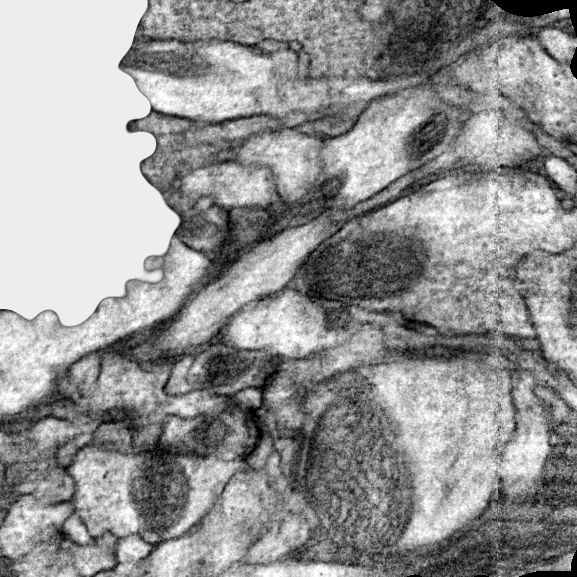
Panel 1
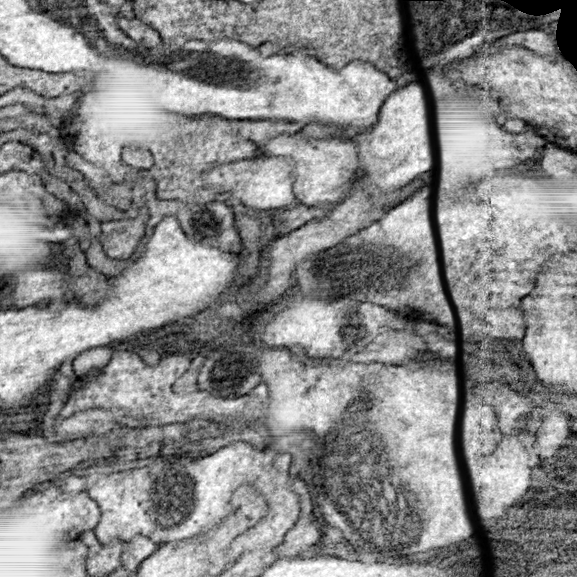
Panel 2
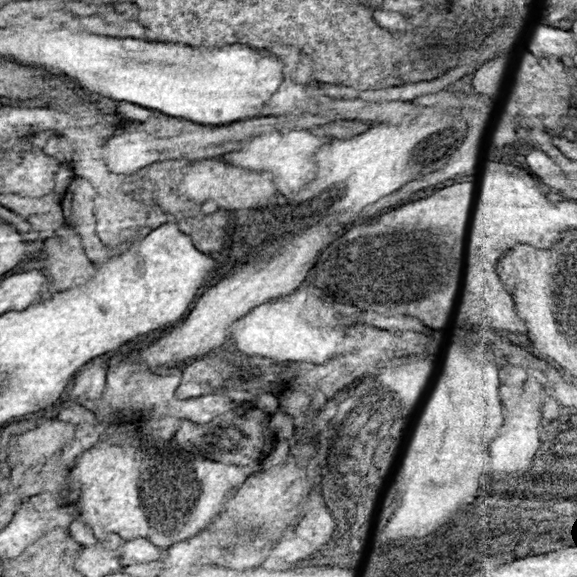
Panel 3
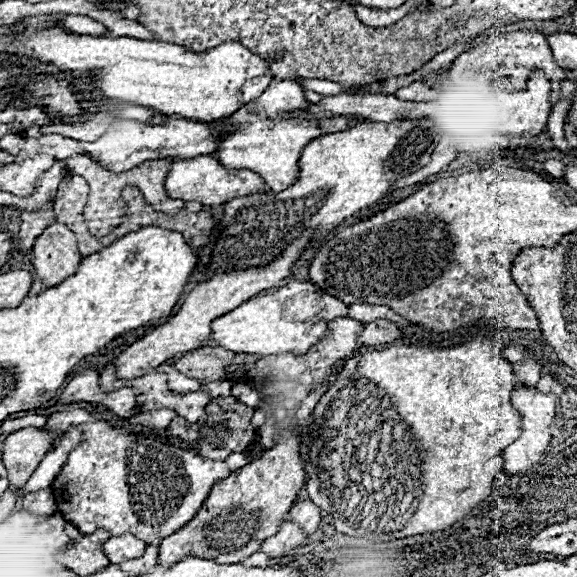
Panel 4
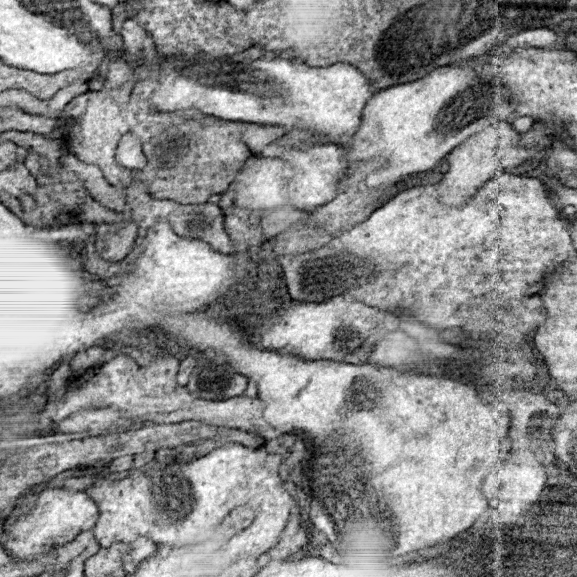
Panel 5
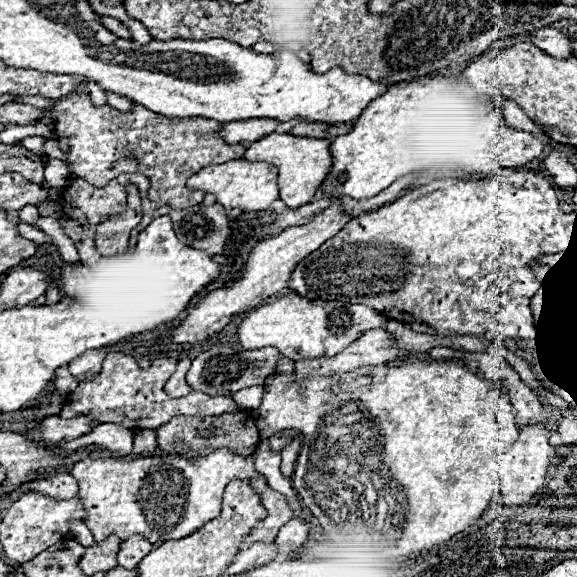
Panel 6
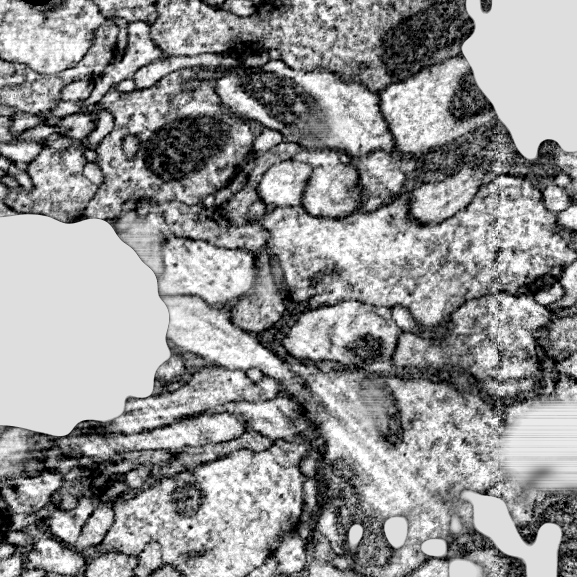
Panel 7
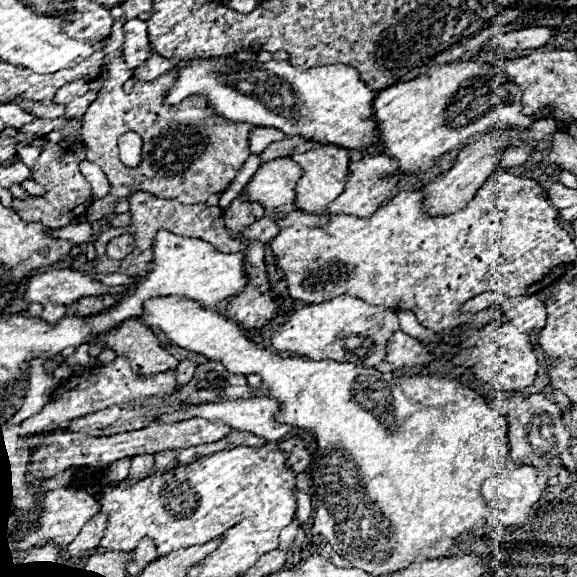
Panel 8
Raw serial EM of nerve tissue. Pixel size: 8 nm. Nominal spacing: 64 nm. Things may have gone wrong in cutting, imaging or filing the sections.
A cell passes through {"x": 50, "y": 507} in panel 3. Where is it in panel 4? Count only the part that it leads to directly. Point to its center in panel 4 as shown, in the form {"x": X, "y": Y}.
{"x": 43, "y": 505}

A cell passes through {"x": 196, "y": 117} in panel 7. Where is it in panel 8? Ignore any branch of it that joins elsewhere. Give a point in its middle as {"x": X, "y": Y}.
{"x": 189, "y": 153}

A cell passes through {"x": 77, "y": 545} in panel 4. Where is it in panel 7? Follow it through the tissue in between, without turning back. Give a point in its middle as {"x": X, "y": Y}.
{"x": 109, "y": 572}

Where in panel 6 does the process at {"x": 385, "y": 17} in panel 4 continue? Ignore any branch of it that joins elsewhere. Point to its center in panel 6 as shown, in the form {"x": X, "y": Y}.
{"x": 380, "y": 0}

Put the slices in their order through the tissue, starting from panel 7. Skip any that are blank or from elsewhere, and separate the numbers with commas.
7, 8, 5, 2, 6, 1, 3, 4

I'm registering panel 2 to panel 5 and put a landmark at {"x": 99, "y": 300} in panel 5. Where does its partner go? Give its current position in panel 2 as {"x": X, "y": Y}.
{"x": 105, "y": 299}

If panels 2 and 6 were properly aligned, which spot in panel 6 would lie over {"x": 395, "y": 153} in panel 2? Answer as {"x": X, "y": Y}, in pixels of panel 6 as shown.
{"x": 376, "y": 156}

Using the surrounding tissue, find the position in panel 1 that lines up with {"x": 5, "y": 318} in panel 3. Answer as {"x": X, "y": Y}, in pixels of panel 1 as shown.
{"x": 0, "y": 316}

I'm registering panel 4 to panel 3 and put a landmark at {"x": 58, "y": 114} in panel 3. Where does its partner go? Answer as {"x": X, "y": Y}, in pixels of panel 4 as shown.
{"x": 51, "y": 112}

